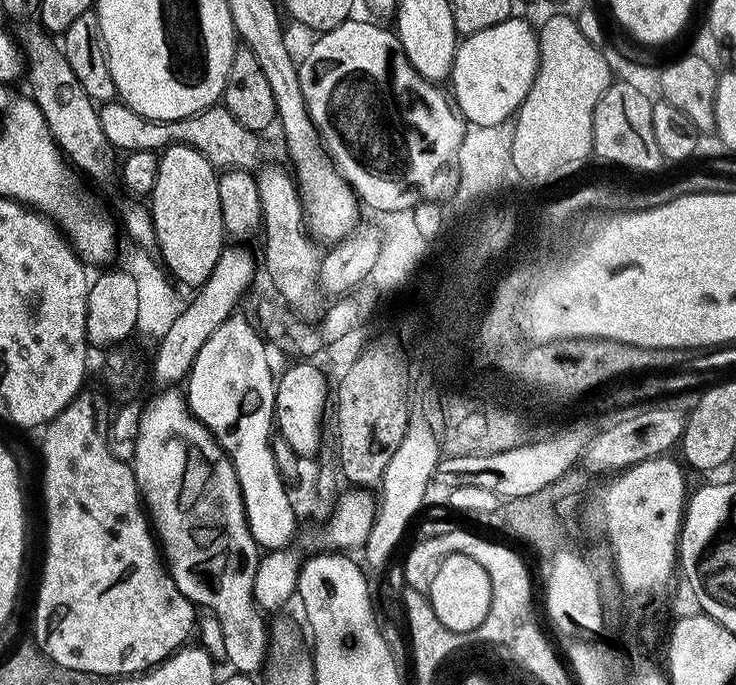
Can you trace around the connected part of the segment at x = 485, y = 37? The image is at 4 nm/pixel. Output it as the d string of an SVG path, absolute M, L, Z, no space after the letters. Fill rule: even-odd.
M522 16L508 17L494 26L463 37L457 43L448 79L457 111L469 125L494 127L508 122L532 89L539 65L539 35Z

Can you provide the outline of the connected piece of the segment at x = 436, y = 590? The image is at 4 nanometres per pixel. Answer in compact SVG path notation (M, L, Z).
M448 554L437 564L428 581L426 597L432 605L430 611L440 621L441 629L450 632L475 633L476 627L492 612L492 587L488 572L466 558L466 554Z

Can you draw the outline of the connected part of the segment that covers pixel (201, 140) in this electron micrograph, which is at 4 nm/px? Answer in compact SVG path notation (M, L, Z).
M123 102L101 103L98 111L102 122L102 130L106 134L106 138L111 142L113 148L124 154L129 152L159 153L171 144L188 144L194 150L200 151L217 170L256 170L266 160L266 157L264 157L264 144L260 141L263 139L257 133L246 130L246 126L242 126L242 122L238 122L238 118L234 118L234 114L230 114L230 110L220 102L213 104L212 107L202 110L198 114L187 116L181 120L151 120L134 110L130 110L130 106L126 106Z

